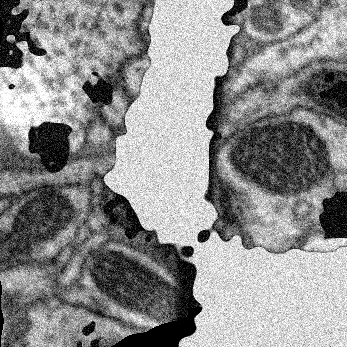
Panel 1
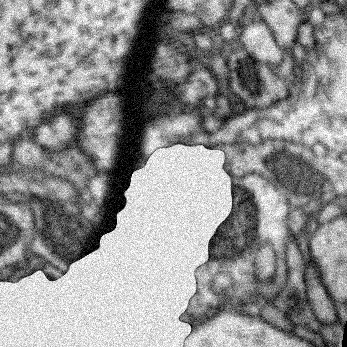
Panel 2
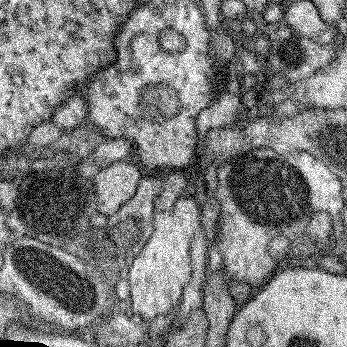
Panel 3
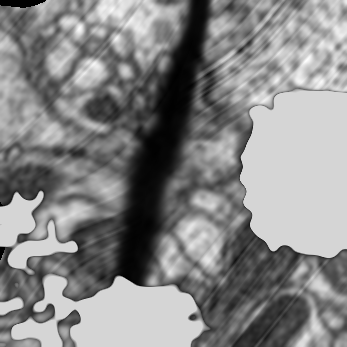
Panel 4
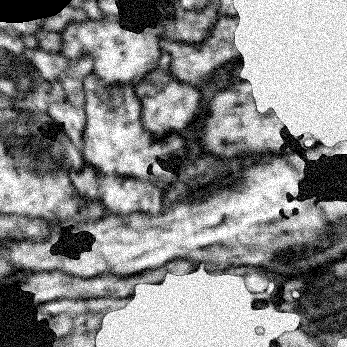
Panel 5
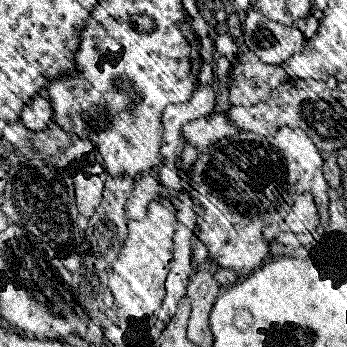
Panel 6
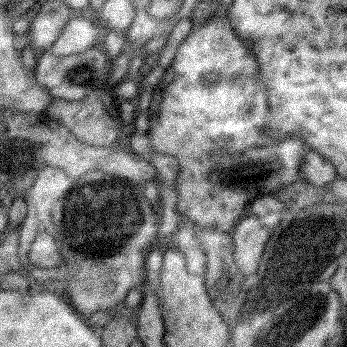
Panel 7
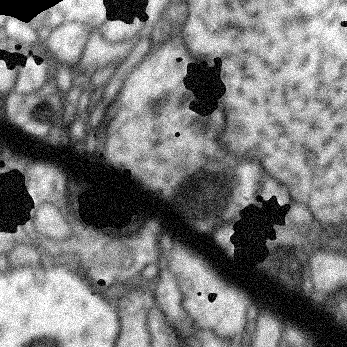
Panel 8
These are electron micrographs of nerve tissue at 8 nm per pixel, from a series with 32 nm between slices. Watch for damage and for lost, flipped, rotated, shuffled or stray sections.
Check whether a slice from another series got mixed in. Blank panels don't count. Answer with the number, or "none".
5

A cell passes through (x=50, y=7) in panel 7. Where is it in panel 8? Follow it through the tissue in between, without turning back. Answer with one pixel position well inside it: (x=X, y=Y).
(x=0, y=77)

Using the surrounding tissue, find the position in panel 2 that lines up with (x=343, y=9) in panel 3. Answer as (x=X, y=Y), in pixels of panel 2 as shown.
(x=299, y=35)

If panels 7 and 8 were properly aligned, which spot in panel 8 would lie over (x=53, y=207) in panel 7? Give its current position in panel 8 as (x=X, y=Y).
(x=55, y=180)

